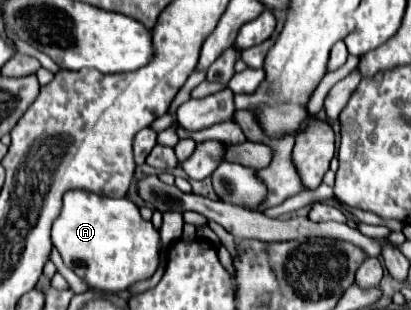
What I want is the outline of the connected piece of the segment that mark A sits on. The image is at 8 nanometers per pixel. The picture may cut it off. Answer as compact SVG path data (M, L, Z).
M69 190L63 196L63 210L53 222L51 240L63 264L87 280L91 288L103 292L127 290L131 284L149 278L159 264L159 230L155 230L153 222L143 220L139 208L127 198Z

